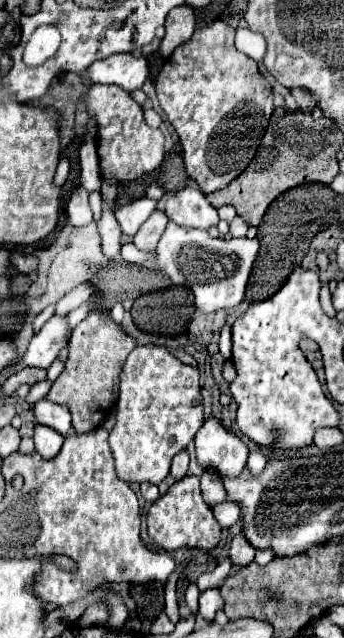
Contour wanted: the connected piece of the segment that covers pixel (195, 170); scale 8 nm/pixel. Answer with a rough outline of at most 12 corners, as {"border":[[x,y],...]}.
{"border":[[223,21],[157,75],[205,195],[249,165],[275,109]]}

